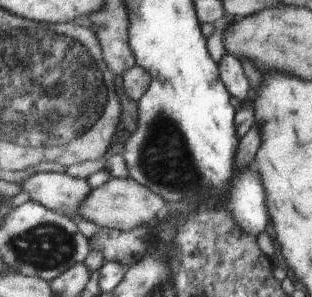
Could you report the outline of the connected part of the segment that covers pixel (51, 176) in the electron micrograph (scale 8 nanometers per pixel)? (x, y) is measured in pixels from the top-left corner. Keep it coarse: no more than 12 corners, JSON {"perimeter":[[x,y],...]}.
{"perimeter":[[39,173],[20,183],[33,201],[75,216],[87,179]]}

